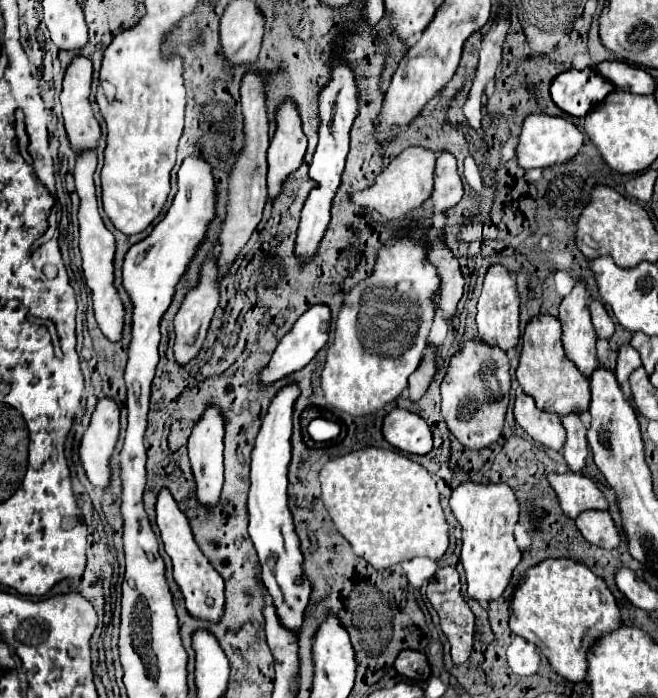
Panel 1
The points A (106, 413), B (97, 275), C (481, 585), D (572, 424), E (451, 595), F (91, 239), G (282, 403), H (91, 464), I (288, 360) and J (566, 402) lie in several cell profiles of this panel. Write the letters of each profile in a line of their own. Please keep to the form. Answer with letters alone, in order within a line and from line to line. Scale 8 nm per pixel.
A H
B F
C
D
E
G
I
J

